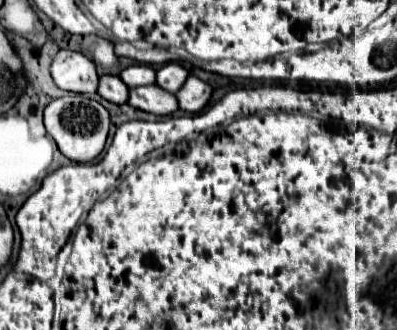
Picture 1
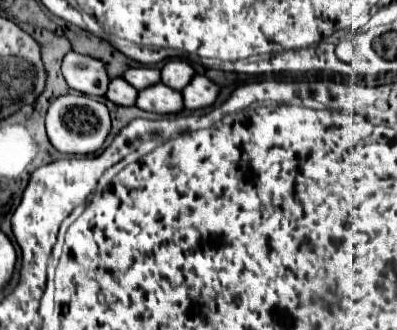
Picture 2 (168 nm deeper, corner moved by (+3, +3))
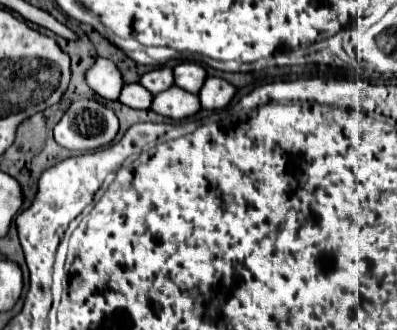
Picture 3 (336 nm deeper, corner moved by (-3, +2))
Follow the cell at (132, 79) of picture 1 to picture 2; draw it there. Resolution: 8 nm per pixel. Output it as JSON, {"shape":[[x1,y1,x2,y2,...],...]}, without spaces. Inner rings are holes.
{"shape":[[138,66,138,68,126,70,122,78,126,82,130,82,136,90,144,90,146,86,154,86,160,82,160,70,150,68,150,66]]}

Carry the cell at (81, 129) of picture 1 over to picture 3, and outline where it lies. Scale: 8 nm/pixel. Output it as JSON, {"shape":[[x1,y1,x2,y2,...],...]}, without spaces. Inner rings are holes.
{"shape":[[96,99,74,101,54,127,58,145,70,151,94,151,108,145,118,133,118,117]]}

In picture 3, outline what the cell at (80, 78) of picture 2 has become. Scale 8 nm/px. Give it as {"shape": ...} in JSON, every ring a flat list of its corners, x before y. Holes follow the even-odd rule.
{"shape":[[96,57,92,67,86,71,86,83,96,95,108,101,116,101,124,81,120,79,120,71,112,61,104,57]]}

